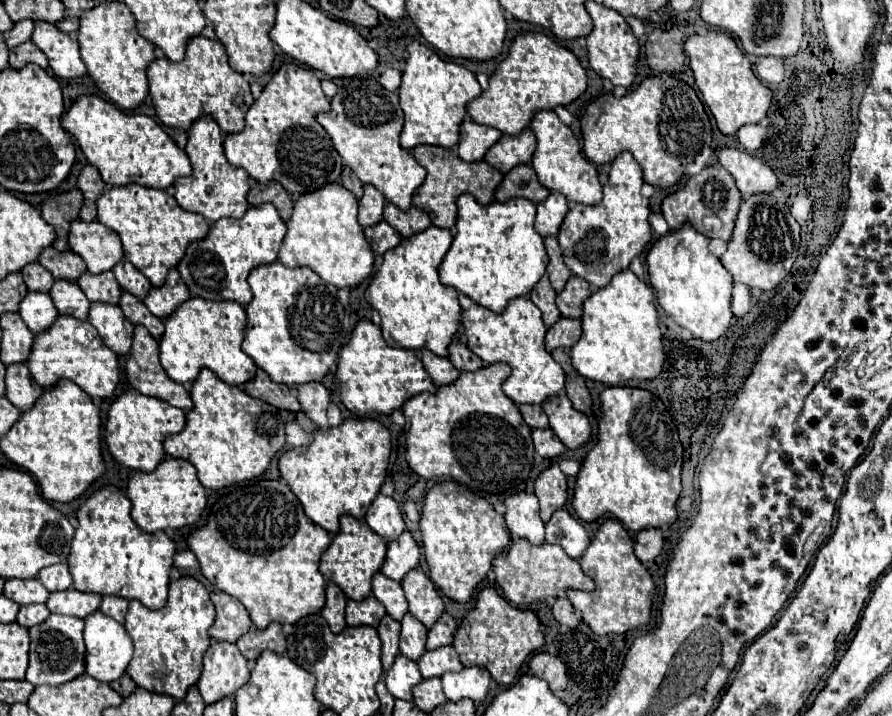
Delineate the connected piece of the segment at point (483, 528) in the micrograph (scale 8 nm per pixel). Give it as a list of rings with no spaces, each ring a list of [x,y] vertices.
[[[456,481],[434,485],[424,501],[420,531],[424,539],[426,563],[434,585],[452,601],[468,603],[476,587],[492,569],[492,559],[502,555],[510,545],[510,533],[502,515],[480,495],[464,491]]]

